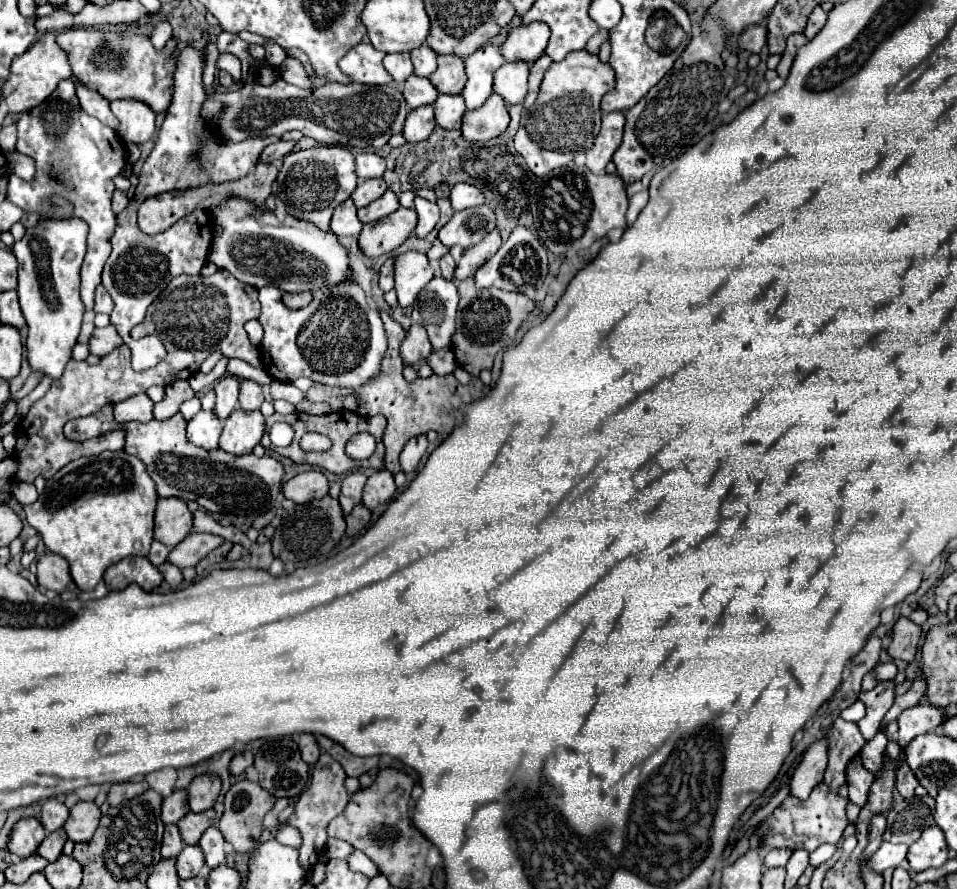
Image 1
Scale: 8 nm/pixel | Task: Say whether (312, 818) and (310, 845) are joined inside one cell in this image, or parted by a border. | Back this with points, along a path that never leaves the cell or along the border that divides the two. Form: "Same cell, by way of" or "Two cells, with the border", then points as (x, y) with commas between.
Same cell, by way of (303, 821)

